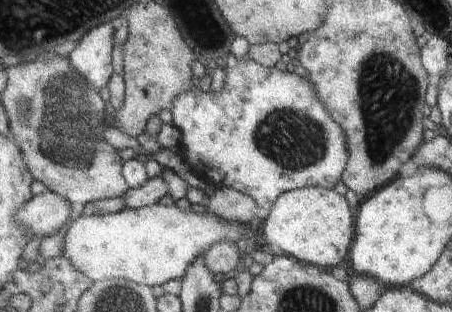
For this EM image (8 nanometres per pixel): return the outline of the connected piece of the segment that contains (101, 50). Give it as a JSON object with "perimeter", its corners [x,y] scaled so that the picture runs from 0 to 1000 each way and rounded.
{"perimeter":[[[248,71],[230,74],[190,109],[181,128],[157,151],[157,199],[175,218],[215,292],[237,282],[250,240],[252,160],[257,151],[254,109],[259,96]]]}

